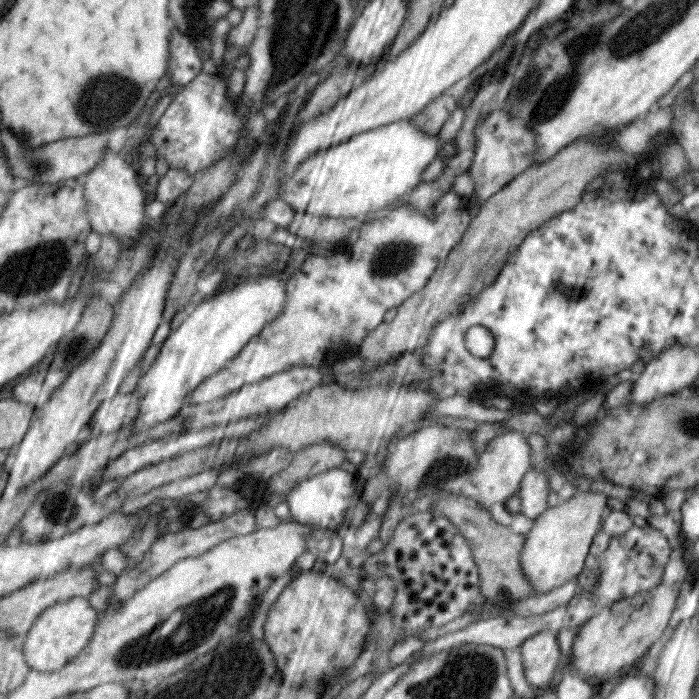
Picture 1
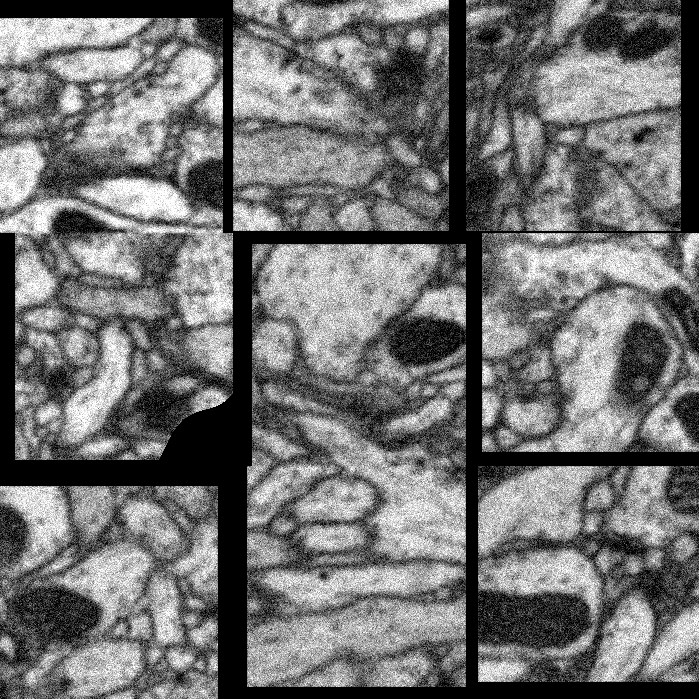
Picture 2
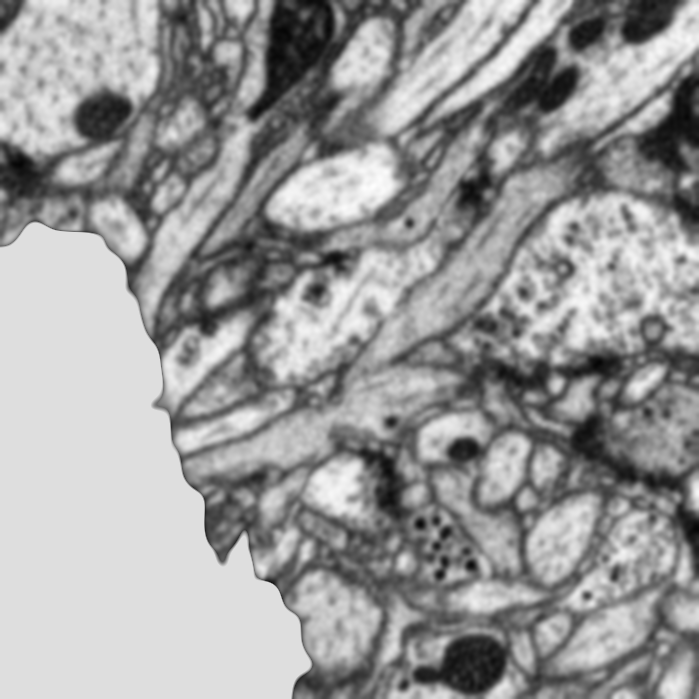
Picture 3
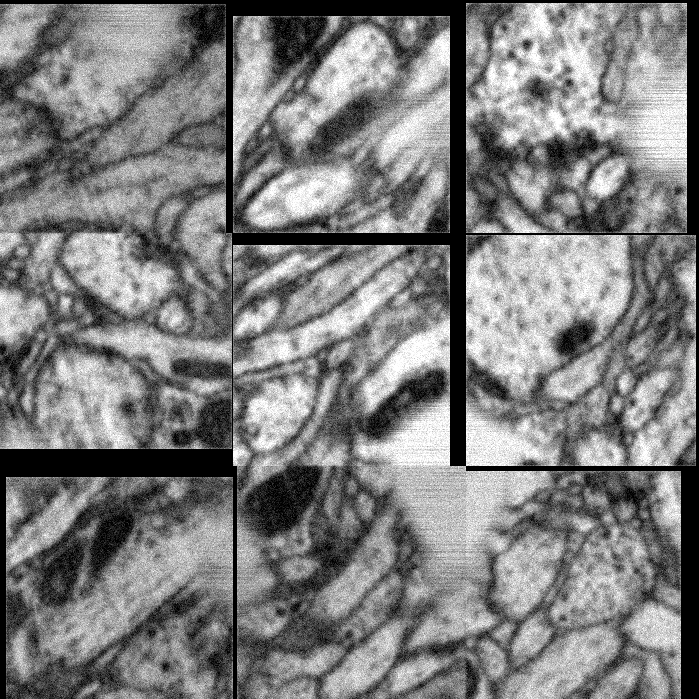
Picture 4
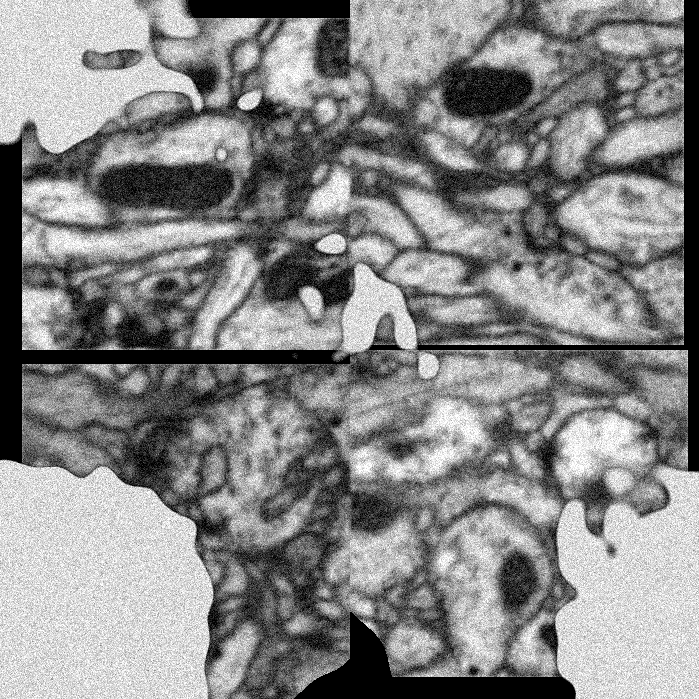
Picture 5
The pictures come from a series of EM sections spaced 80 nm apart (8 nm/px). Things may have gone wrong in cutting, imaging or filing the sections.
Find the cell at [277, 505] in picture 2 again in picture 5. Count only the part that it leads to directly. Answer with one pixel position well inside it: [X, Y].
[375, 253]

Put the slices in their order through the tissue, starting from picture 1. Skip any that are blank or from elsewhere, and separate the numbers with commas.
1, 3, 4, 5, 2

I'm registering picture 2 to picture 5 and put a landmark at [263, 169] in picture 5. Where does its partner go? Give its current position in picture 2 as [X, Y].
[617, 602]

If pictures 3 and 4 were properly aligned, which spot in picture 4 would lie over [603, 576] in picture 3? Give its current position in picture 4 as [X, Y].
[576, 596]

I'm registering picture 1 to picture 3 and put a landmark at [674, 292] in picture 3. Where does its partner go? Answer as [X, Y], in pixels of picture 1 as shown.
[666, 307]

